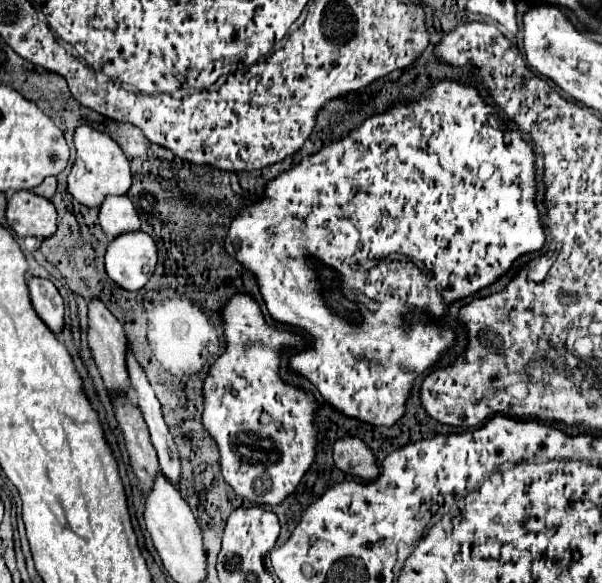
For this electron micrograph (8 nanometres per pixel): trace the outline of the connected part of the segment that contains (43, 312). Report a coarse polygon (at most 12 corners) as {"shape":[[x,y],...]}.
{"shape":[[33,277],[29,293],[53,333],[65,327],[65,305],[55,285]]}

